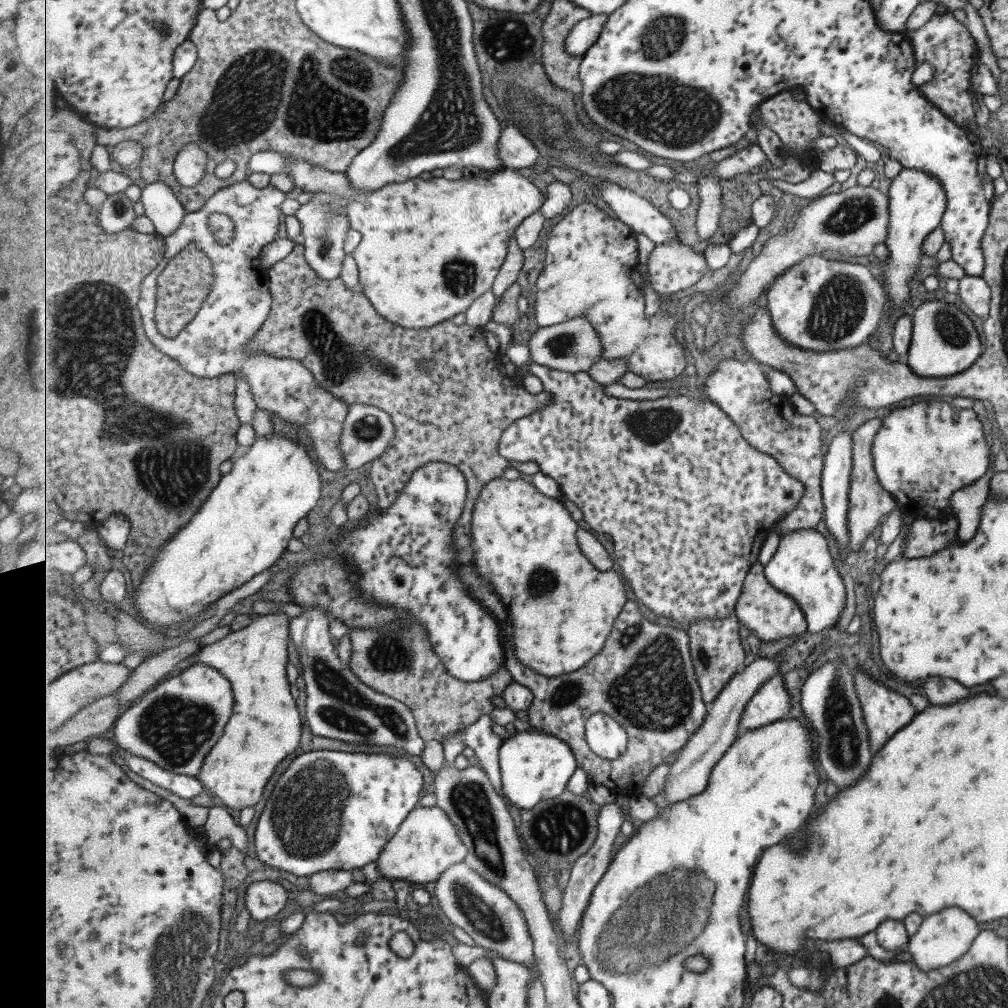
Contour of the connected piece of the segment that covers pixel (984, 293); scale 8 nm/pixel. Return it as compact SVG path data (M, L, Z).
M965 275L960 278L956 294L975 316L984 318L988 315L991 294L988 284L981 277Z

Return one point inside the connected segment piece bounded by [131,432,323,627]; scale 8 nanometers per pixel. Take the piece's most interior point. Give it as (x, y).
(247, 523)

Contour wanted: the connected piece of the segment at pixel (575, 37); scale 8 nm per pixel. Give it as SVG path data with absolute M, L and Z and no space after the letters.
M592 14L573 27L566 47L571 54L584 55L598 40L610 14Z

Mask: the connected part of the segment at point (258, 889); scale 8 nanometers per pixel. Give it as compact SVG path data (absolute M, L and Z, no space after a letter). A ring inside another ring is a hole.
M275 881L251 883L244 896L244 904L255 921L277 916L287 906L289 892Z

